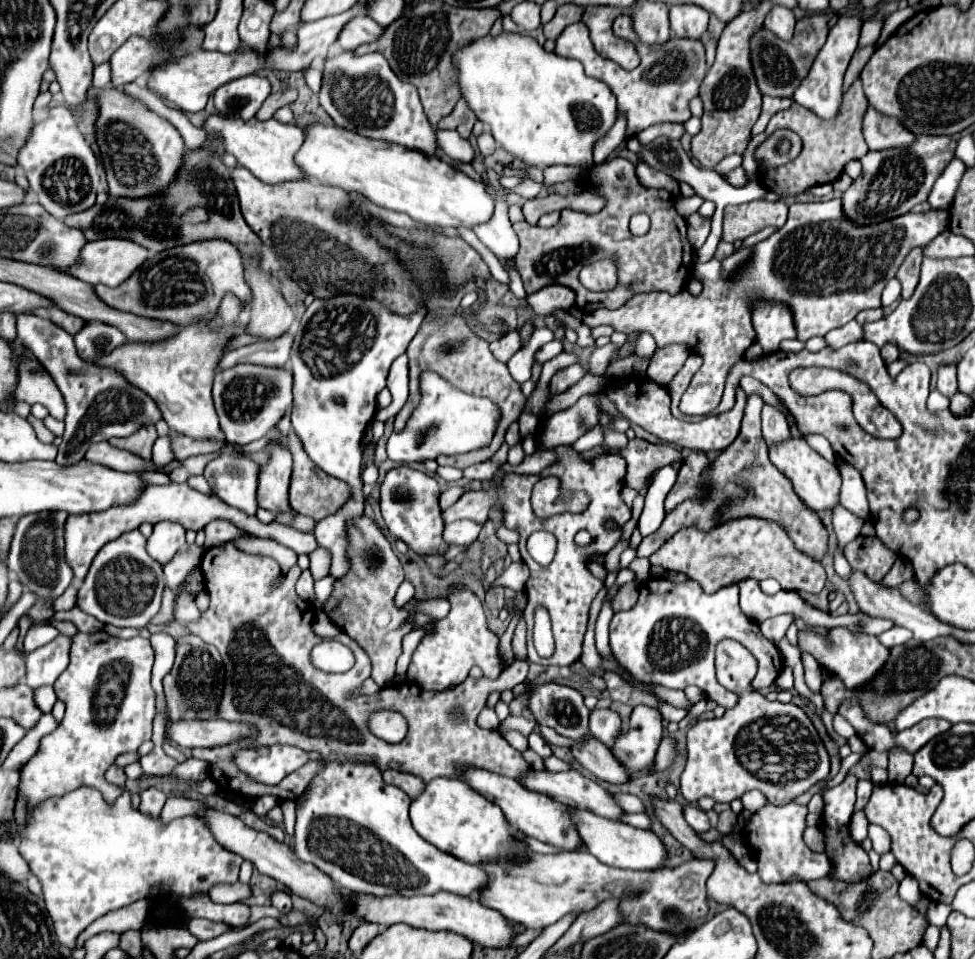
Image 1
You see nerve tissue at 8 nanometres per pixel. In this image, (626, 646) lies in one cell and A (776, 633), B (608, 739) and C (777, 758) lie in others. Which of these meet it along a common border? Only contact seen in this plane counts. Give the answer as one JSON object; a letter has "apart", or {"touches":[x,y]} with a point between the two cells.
{"A":{"touches":[764,635]},"B":"apart","C":{"touches":[752,679]}}

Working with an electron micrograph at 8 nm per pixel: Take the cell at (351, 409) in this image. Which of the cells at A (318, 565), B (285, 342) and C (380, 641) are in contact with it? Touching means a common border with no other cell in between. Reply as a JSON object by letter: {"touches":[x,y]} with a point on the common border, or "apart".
{"A":{"touches":[330,557]},"B":{"touches":[290,351]},"C":{"touches":[347,544]}}

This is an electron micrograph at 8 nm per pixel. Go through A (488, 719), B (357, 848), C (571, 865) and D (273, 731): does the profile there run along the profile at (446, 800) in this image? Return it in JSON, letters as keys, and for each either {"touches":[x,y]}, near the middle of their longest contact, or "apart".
{"A":"apart","B":{"touches":[433,844]},"C":{"touches":[505,858]},"D":{"touches":[441,776]}}

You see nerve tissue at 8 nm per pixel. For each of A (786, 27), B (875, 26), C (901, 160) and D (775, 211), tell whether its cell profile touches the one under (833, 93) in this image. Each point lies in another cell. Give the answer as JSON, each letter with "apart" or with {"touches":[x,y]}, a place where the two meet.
{"A":"apart","B":{"touches":[860,33]},"C":"apart","D":"apart"}

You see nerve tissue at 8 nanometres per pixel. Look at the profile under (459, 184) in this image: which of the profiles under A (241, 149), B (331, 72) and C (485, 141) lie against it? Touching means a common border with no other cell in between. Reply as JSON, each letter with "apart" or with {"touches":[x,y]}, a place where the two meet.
{"A":{"touches":[296,153]},"B":{"touches":[385,140]},"C":"apart"}

